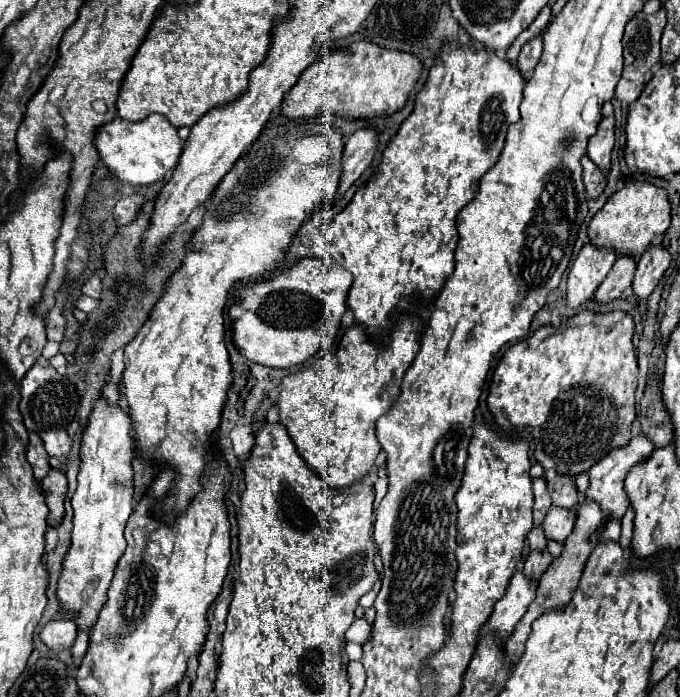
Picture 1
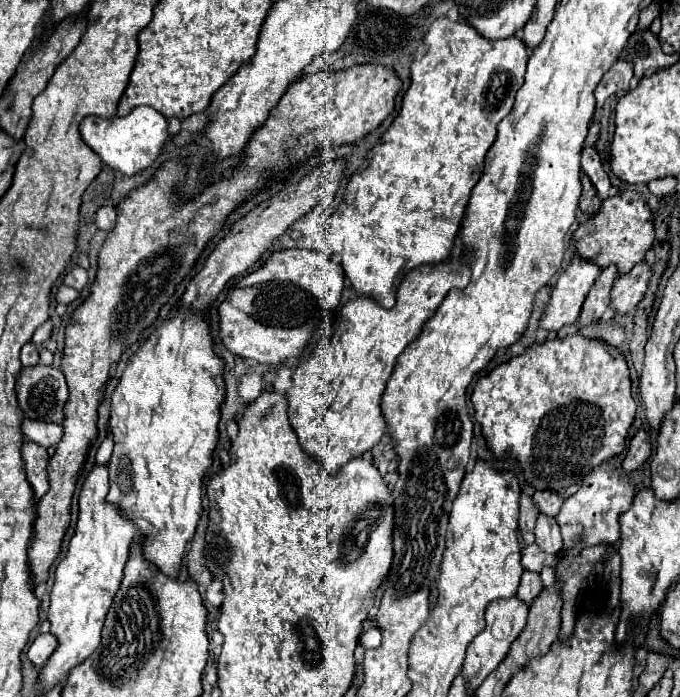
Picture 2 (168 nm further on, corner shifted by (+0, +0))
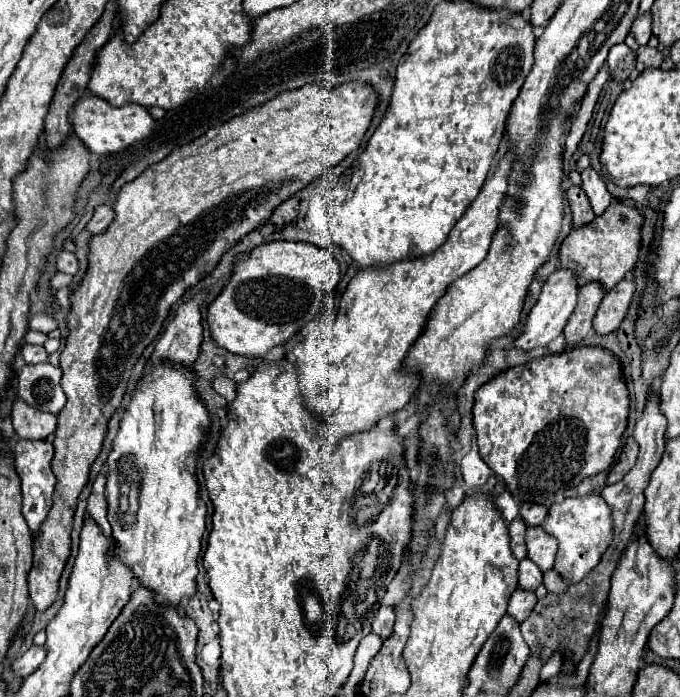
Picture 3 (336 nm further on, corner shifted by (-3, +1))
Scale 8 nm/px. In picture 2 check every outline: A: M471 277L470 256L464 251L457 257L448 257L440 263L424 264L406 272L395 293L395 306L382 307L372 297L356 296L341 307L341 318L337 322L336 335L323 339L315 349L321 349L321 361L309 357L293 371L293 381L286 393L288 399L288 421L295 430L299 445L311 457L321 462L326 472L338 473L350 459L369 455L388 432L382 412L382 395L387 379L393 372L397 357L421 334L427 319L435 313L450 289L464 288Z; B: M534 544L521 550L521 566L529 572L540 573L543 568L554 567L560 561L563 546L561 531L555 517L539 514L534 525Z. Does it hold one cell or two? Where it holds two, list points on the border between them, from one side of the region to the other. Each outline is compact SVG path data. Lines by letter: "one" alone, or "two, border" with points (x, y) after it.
A: one
B: two, border (533, 544), (551, 555), (559, 554)

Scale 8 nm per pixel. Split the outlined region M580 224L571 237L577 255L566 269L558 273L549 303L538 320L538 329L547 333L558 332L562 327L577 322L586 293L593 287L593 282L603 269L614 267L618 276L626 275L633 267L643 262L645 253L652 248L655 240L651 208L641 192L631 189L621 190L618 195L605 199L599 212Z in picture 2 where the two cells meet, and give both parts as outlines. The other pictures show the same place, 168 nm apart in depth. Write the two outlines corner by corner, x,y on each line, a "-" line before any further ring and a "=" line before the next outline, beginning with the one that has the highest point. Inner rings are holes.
631,189
621,190
618,195
605,199
599,212
580,224
571,237
576,254
601,270
616,268
618,276
626,275
633,267
642,263
645,253
652,248
655,240
651,208
641,192
=
581,256
573,257
569,266
558,273
549,303
538,320
538,329
553,333
576,323
586,293
593,287
593,282
601,271
601,268
590,264
590,261
582,260

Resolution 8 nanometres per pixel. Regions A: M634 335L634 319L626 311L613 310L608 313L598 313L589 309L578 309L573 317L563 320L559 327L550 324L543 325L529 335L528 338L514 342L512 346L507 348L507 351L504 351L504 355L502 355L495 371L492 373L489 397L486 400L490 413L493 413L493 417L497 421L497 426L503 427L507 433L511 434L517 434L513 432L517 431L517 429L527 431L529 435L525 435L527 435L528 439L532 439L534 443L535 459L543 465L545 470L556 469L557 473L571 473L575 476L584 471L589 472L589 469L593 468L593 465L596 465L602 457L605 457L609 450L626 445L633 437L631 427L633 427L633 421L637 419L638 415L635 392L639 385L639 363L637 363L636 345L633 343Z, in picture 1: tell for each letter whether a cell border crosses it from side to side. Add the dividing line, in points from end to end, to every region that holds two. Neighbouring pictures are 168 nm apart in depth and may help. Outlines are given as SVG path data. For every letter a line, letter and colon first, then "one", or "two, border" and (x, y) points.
A: one

